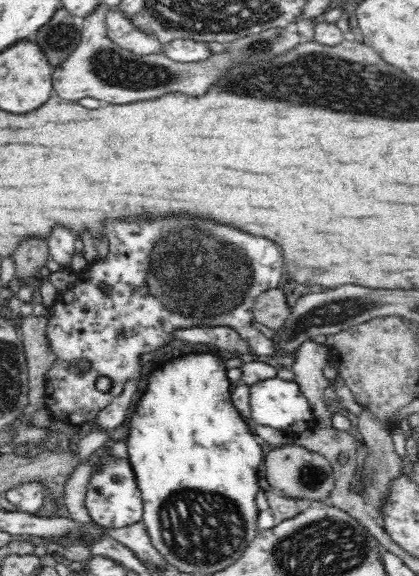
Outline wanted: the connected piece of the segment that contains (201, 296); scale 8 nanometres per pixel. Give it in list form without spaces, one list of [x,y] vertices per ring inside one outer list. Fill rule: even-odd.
[[[142,218],[114,220],[106,224],[106,230],[110,238],[107,257],[90,264],[83,273],[76,274],[76,282],[70,289],[60,292],[50,308],[52,318],[46,330],[56,362],[47,372],[45,409],[55,420],[68,425],[80,425],[92,420],[122,394],[127,380],[139,378],[142,362],[138,356],[168,344],[173,340],[172,330],[176,328],[232,327],[244,344],[250,347],[251,354],[272,354],[271,339],[250,326],[257,296],[278,288],[282,280],[282,250],[278,250],[272,240],[250,236],[246,232],[238,232],[236,228],[198,218],[164,218],[156,222]],[[80,361],[88,362],[86,370],[80,370]],[[98,376],[108,376],[112,380],[112,388],[107,394],[96,389]]]

